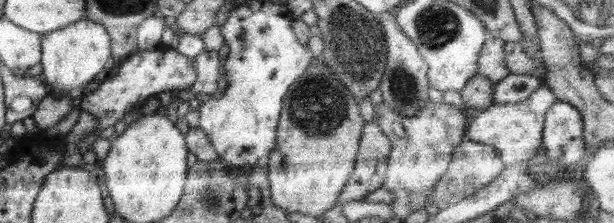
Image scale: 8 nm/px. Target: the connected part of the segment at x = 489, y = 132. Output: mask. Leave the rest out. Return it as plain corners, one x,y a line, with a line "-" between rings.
544,84
520,103
494,103
484,111
471,114
462,139
464,142
478,142
495,147
506,166
524,161
535,166
534,157
543,149
541,143
546,113
556,102
554,92

